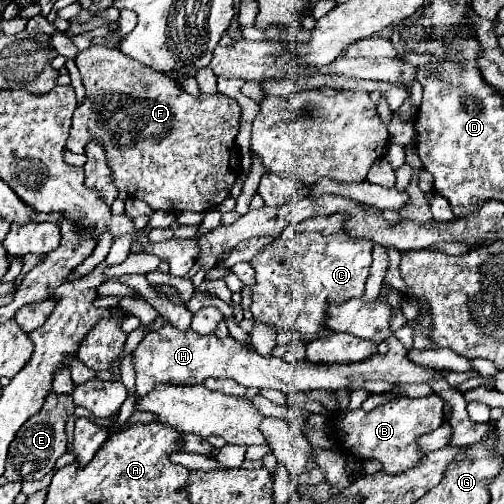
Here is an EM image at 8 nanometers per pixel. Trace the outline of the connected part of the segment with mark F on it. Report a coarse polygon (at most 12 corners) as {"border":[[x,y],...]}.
{"border":[[119,48],[75,58],[67,140],[163,212],[219,206],[241,108]]}

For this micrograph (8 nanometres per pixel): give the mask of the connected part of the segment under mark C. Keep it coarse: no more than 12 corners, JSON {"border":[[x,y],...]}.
{"border":[[315,216],[249,262],[253,318],[307,338],[363,296],[371,240]]}

